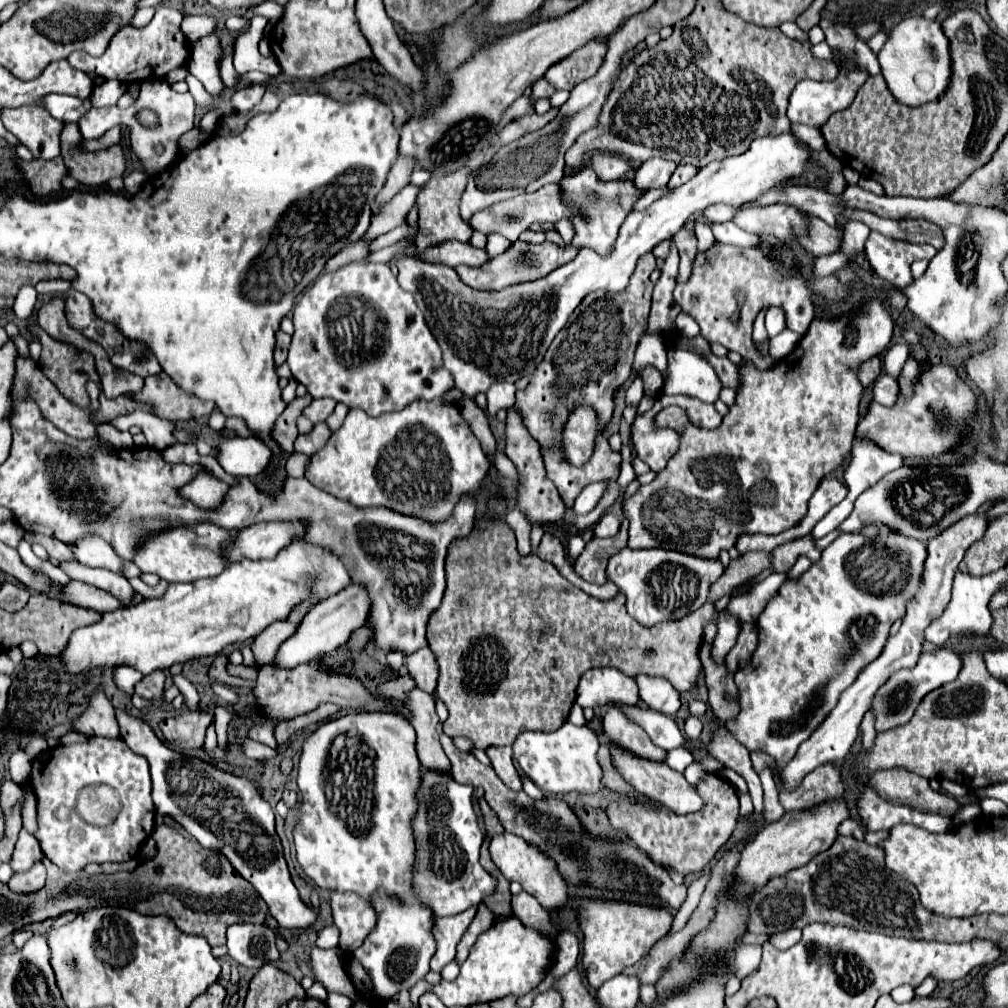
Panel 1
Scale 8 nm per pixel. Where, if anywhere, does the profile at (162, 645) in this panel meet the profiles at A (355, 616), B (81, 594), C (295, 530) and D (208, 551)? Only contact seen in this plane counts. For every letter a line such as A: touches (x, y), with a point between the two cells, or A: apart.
A: touches (330, 598)
B: touches (112, 610)
C: touches (262, 558)
D: touches (201, 578)

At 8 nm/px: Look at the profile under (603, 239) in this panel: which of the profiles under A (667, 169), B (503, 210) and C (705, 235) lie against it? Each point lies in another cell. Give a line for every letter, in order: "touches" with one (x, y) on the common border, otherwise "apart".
A: touches (636, 185)
B: touches (560, 199)
C: apart

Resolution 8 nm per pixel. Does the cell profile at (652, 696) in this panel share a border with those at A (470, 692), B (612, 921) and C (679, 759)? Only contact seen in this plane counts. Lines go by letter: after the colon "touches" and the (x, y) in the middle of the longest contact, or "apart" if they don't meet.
A: touches (664, 680)
B: apart
C: apart

